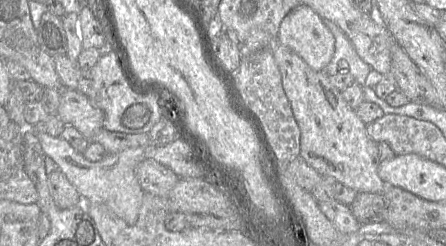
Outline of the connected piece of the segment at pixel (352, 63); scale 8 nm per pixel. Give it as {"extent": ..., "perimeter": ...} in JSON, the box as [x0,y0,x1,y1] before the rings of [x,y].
{"extent":[322,19,372,86],"perimeter":[[[322,19],[322,22],[329,28],[335,40],[334,53],[325,73],[328,76],[350,73],[355,83],[365,86],[364,81],[372,70],[370,66],[360,59],[346,35],[335,23],[327,19]]]}

